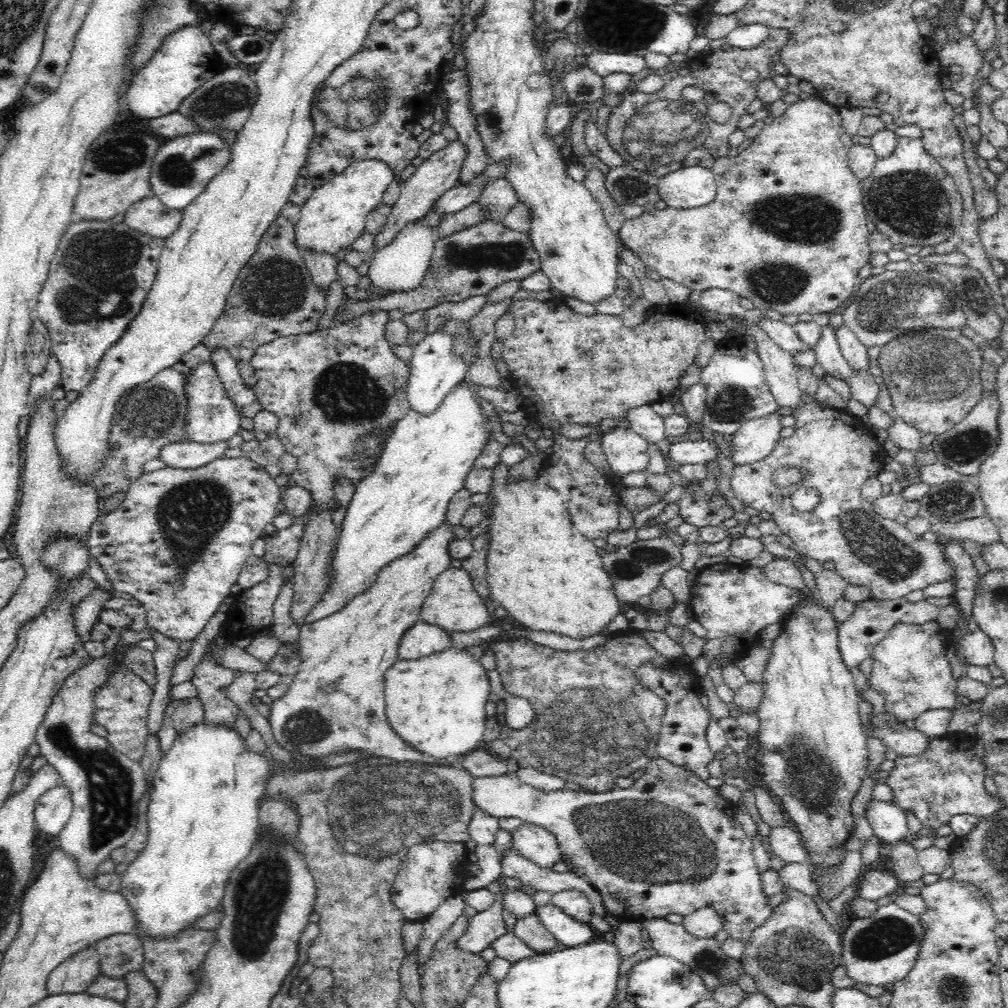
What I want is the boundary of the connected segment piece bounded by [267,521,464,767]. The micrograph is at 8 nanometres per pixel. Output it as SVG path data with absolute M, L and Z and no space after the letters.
M448 522L441 523L440 527L434 528L429 532L421 541L417 544L413 550L407 555L401 555L400 558L394 559L392 563L389 563L388 566L382 567L380 571L377 572L376 578L370 584L369 589L366 591L361 591L360 594L356 595L354 598L349 599L346 606L343 609L340 609L338 612L332 614L327 618L322 618L319 621L315 621L311 624L301 625L298 638L298 656L300 656L300 666L298 672L291 677L289 682L289 688L282 696L278 698L271 704L270 714L267 719L270 722L270 726L274 735L276 742L288 750L292 756L301 755L310 756L310 757L325 757L330 753L335 753L338 751L362 751L362 753L368 753L370 756L374 757L384 757L391 760L401 762L409 761L412 763L424 763L430 765L439 765L439 766L448 766L448 767L462 767L464 755L458 755L457 757L452 758L434 758L433 756L424 754L419 750L414 749L412 745L408 745L408 742L402 740L398 736L398 733L390 726L388 722L386 713L385 713L385 674L386 671L395 663L398 659L398 649L399 642L404 632L408 628L412 628L416 622L420 621L420 611L422 605L428 594L431 593L431 588L433 582L436 580L436 577L442 572L446 571L448 568L451 568L452 556L448 553L448 548L451 545L451 541L454 539L454 533L452 532L452 524Z

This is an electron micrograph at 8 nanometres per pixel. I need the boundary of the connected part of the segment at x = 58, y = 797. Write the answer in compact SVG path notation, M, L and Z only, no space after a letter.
M58 785L44 793L34 810L38 834L58 835L70 820L72 808L72 791L67 786Z

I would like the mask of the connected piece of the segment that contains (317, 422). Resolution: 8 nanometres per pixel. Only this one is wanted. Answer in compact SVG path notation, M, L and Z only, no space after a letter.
M377 308L365 311L333 328L277 338L256 350L249 361L256 375L253 387L256 398L264 410L273 412L279 418L277 436L285 452L297 458L297 467L291 472L289 486L305 488L312 494L316 504L323 504L326 508L334 506L336 478L346 477L354 483L361 481L362 470L358 468L353 452L354 439L386 424L393 428L410 407L406 393L392 386L392 378L396 378L396 382L404 382L404 361L394 354L385 338L388 321L387 310Z

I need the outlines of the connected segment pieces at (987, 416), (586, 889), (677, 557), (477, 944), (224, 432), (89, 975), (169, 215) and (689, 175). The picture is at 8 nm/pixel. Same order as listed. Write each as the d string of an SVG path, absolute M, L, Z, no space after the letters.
M996 392L983 393L983 397L976 403L976 406L973 406L973 409L958 424L934 437L930 447L935 452L937 459L957 473L976 479L984 460L998 446L999 412L1000 401Z
M514 849L508 850L506 854L500 852L501 873L510 878L517 878L522 886L531 885L532 890L556 894L560 890L579 890L590 900L592 912L605 918L607 910L604 901L591 884L588 884L583 877L574 873L556 872L552 867L540 867L536 863L520 856Z
M666 535L654 540L637 540L624 548L617 548L614 552L602 552L603 568L611 576L612 585L619 601L624 604L637 602L638 598L648 596L661 584L663 575L682 563L681 548Z
M500 907L499 910L492 908L491 911L484 912L483 914L478 911L468 923L468 927L464 934L459 938L458 946L466 951L472 951L476 954L479 954L482 950L490 947L490 944L498 940L498 936L508 932L506 923L504 923L504 919L502 919L501 912L502 907Z
M207 361L192 369L187 376L187 399L190 402L190 412L187 416L186 442L211 443L227 440L237 434L240 428L240 407L228 397L224 385L218 379L214 365Z
M95 945L79 950L67 958L48 976L46 991L56 994L86 993L89 985L101 975L100 960Z
M156 196L143 198L130 205L124 213L128 227L149 234L152 237L167 239L174 234L183 219L183 211L167 207Z
M702 164L680 167L659 178L660 198L668 207L686 210L707 205L717 193L716 175Z

